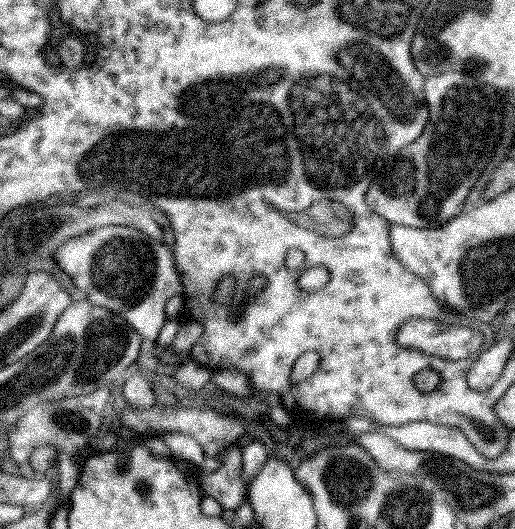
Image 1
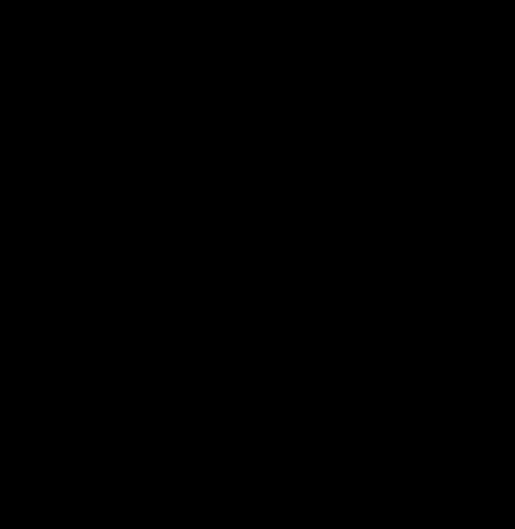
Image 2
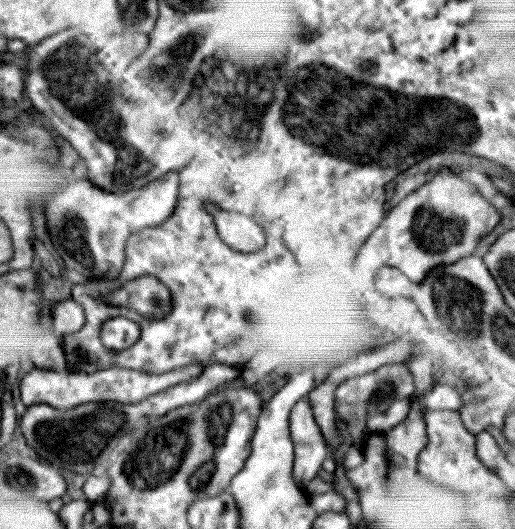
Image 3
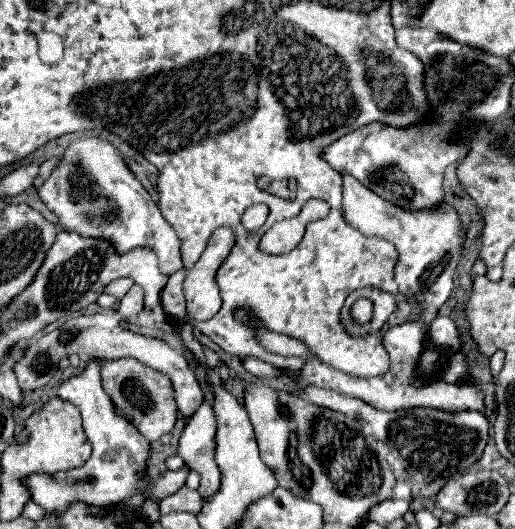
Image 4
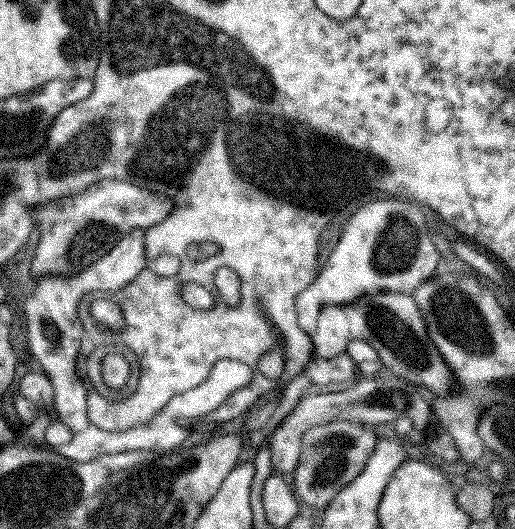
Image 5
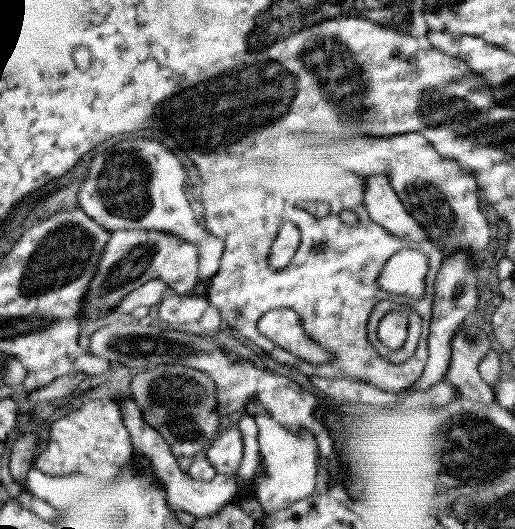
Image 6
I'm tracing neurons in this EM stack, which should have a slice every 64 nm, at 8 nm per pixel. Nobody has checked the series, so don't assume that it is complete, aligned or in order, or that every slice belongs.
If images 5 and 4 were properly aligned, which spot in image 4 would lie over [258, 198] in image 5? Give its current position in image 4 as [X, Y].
[224, 137]

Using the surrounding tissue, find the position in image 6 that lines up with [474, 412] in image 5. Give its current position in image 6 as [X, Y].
[38, 352]

